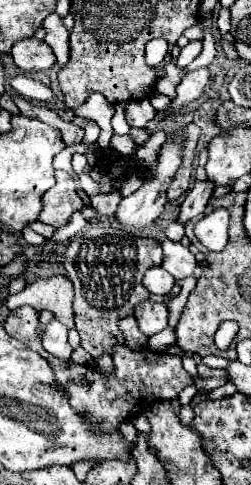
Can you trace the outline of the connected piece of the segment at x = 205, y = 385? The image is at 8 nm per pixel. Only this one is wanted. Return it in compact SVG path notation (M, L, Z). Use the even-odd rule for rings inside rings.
M199 364L197 370L199 370L199 374L195 376L197 394L203 394L205 390L213 390L213 388L223 386L227 382L227 372L225 370L215 370L215 368L209 368L205 364Z

